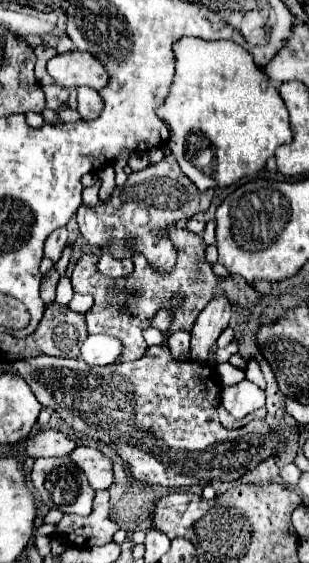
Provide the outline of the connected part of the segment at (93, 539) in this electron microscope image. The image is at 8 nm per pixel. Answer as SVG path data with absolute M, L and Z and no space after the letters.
M97 491L91 515L65 515L57 525L57 531L83 533L83 547L111 543L113 535L119 531L119 525L109 517L109 491Z

